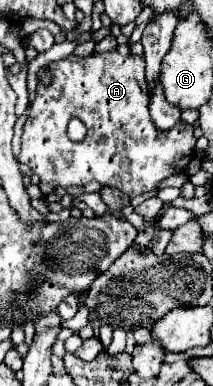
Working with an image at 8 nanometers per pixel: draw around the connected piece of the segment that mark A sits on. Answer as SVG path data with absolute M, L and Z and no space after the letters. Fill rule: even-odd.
M118 51L94 53L86 59L70 55L62 61L50 63L48 69L52 73L52 83L48 87L38 85L38 95L30 107L22 133L22 149L18 153L18 163L28 165L40 177L40 189L44 195L52 193L58 185L70 187L98 181L100 185L120 189L128 197L136 197L146 191L154 191L160 181L186 169L196 145L194 127L188 123L178 123L178 127L172 127L170 131L154 127L154 121L148 113L148 83L144 77L142 57L124 57ZM72 117L78 117L88 129L86 139L80 143L70 141L66 135L66 127Z

